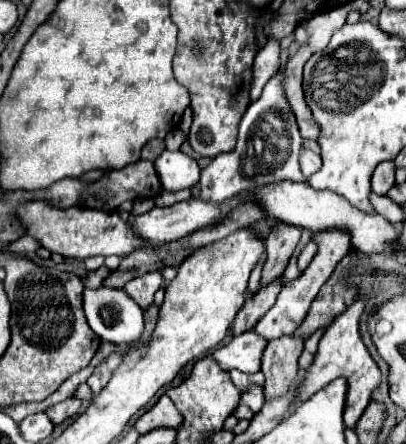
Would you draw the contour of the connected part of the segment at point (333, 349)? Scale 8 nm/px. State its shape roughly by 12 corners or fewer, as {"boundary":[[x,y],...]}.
{"boundary":[[356,300],[320,338],[298,404],[334,378],[348,384],[344,424],[366,410],[380,368],[370,358]]}

